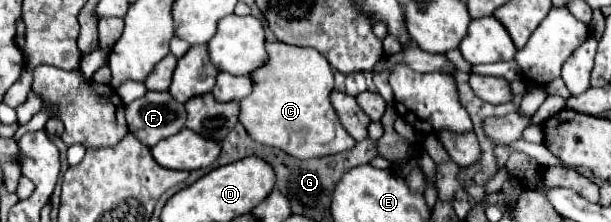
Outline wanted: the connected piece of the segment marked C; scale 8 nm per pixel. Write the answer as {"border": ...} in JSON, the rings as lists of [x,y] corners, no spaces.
{"border":[[[266,42],[266,52],[268,52],[266,64],[250,72],[252,94],[240,100],[240,124],[246,128],[248,136],[258,144],[280,148],[298,160],[322,158],[352,150],[356,146],[356,140],[342,128],[330,104],[334,74],[328,60],[314,48],[298,48],[282,42]]]}

